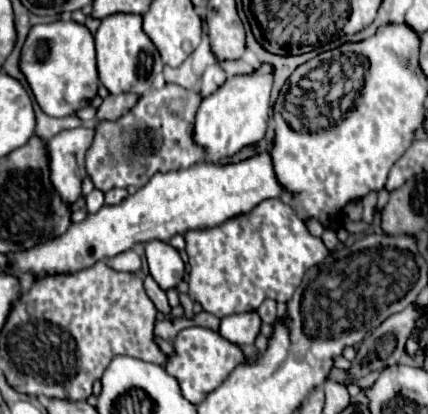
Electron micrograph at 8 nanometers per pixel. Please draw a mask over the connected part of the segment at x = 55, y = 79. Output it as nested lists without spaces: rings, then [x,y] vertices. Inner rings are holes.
[[[74,20],[34,26],[22,48],[20,70],[24,72],[40,108],[54,118],[76,114],[98,94],[100,78],[96,68],[94,36],[84,24]]]

